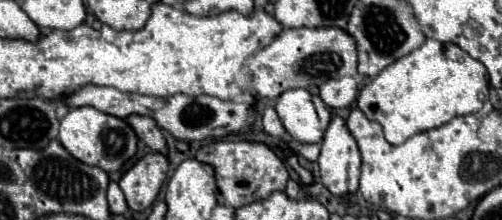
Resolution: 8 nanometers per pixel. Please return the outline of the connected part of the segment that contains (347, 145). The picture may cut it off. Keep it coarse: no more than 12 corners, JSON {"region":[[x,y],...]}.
{"region":[[332,117],[318,157],[336,197],[358,191],[360,155],[346,123]]}

